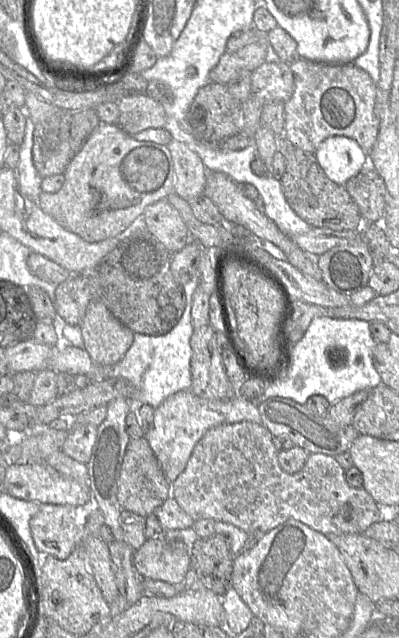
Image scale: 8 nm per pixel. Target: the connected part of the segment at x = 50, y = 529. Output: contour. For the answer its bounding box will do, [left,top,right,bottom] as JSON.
[30,500,93,560]

